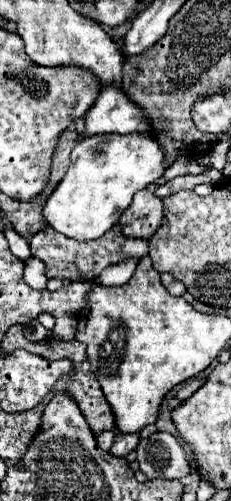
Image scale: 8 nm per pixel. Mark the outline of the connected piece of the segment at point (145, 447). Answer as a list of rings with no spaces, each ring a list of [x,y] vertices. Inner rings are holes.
[[[155,432],[149,438],[141,438],[141,442],[137,446],[137,464],[139,464],[139,470],[149,480],[153,480],[153,478],[163,478],[163,480],[165,478],[183,478],[191,468],[179,440],[169,432]]]

